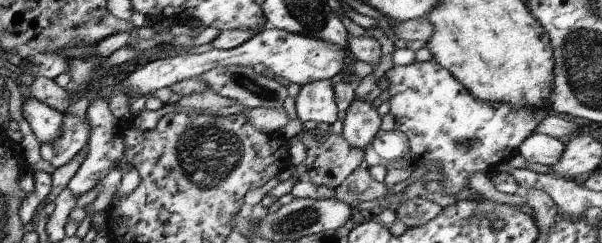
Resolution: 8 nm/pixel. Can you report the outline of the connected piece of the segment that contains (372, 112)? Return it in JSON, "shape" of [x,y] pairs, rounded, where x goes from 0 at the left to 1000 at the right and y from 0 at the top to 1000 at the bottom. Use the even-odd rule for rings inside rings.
{"shape":[[[591,399],[573,453],[570,494],[568,568],[593,617],[606,617],[606,601],[623,568],[631,535],[635,486],[626,469],[625,444],[606,412],[595,412]]]}

